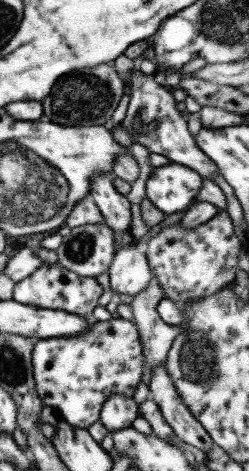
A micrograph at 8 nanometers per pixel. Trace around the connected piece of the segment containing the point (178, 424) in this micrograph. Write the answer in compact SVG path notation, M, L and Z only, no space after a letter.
M165 364L157 365L153 369L149 388L149 398L159 406L163 418L169 423L177 437L183 443L190 444L208 455L215 444L203 425L185 406L182 396L175 389L175 382L171 381L167 373Z

